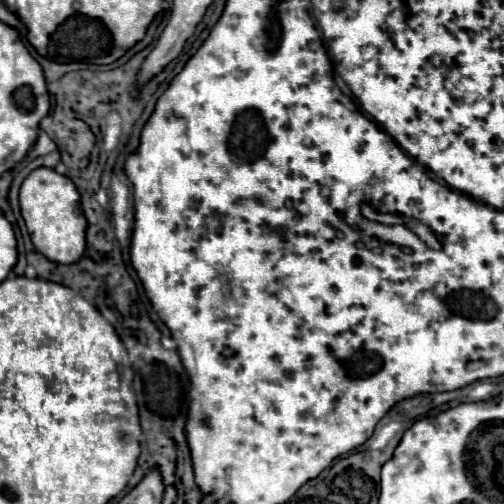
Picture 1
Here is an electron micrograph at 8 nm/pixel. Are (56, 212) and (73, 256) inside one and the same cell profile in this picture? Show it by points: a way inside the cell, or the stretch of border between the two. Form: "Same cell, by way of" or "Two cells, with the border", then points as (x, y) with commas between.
Same cell, by way of (78, 230)

